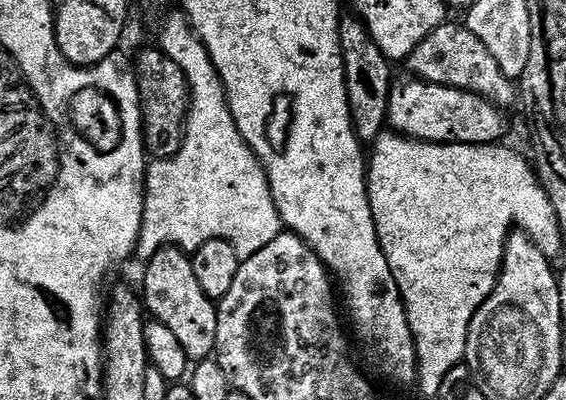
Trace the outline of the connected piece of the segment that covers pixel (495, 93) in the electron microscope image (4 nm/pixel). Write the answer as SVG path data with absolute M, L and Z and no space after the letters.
M446 24L435 28L435 32L431 32L431 36L427 36L427 40L423 40L423 44L419 44L415 52L409 54L408 66L413 73L410 75L414 79L428 82L430 86L450 86L456 90L466 90L487 99L498 108L513 106L516 102L518 105L518 87L514 79L503 76L503 72L499 72L499 64L495 64L491 52L483 48L483 43L464 24L458 26Z

